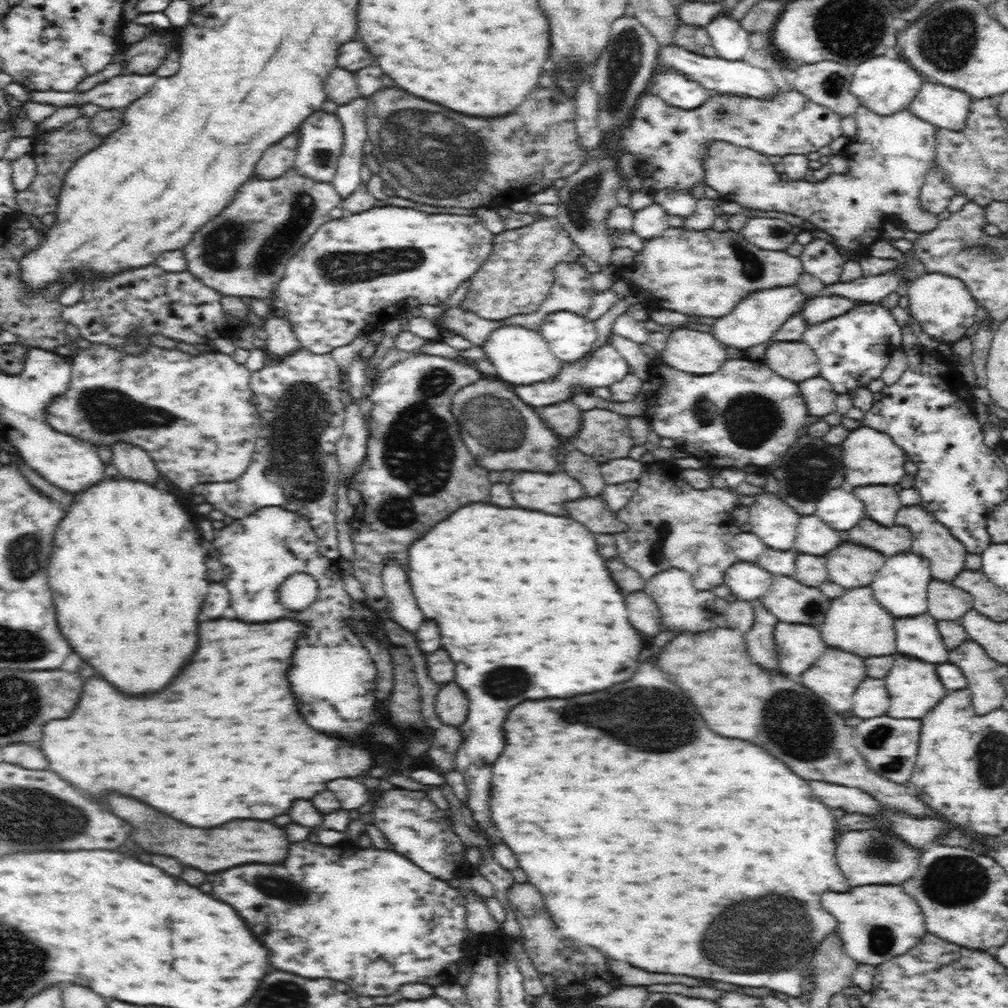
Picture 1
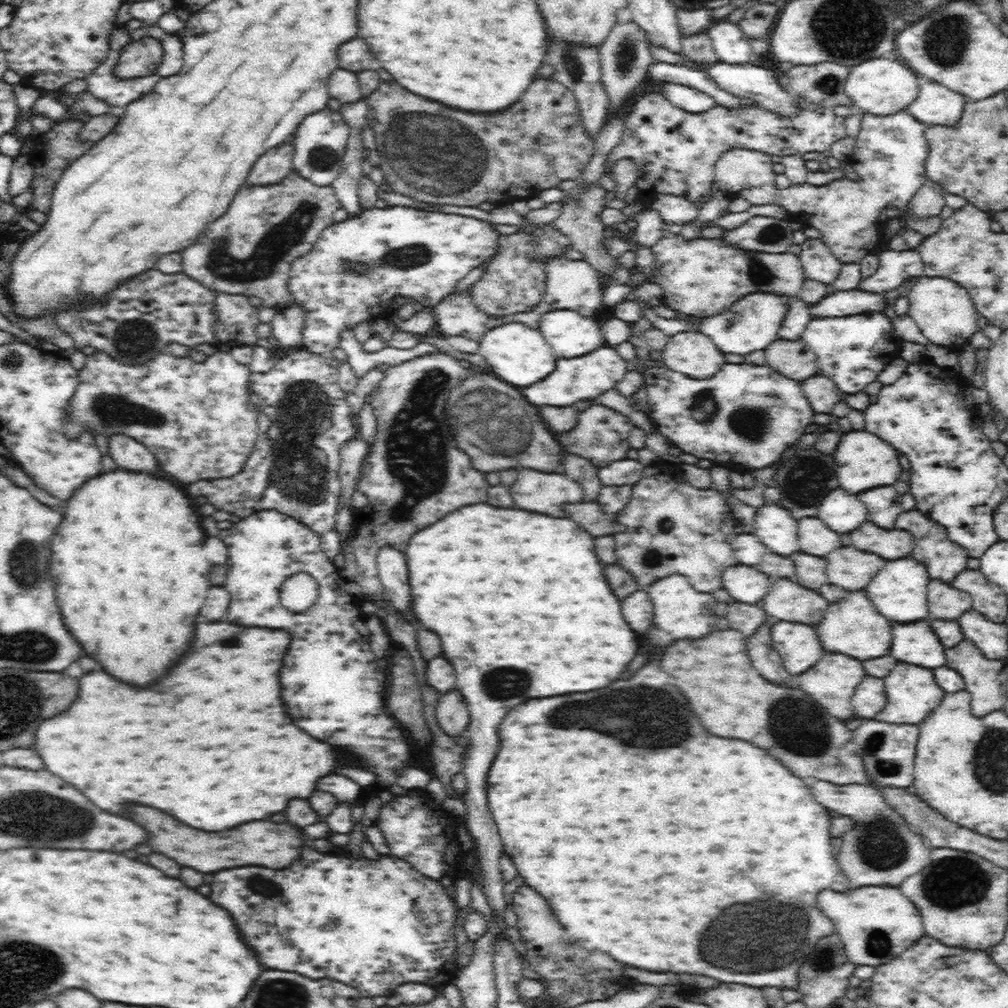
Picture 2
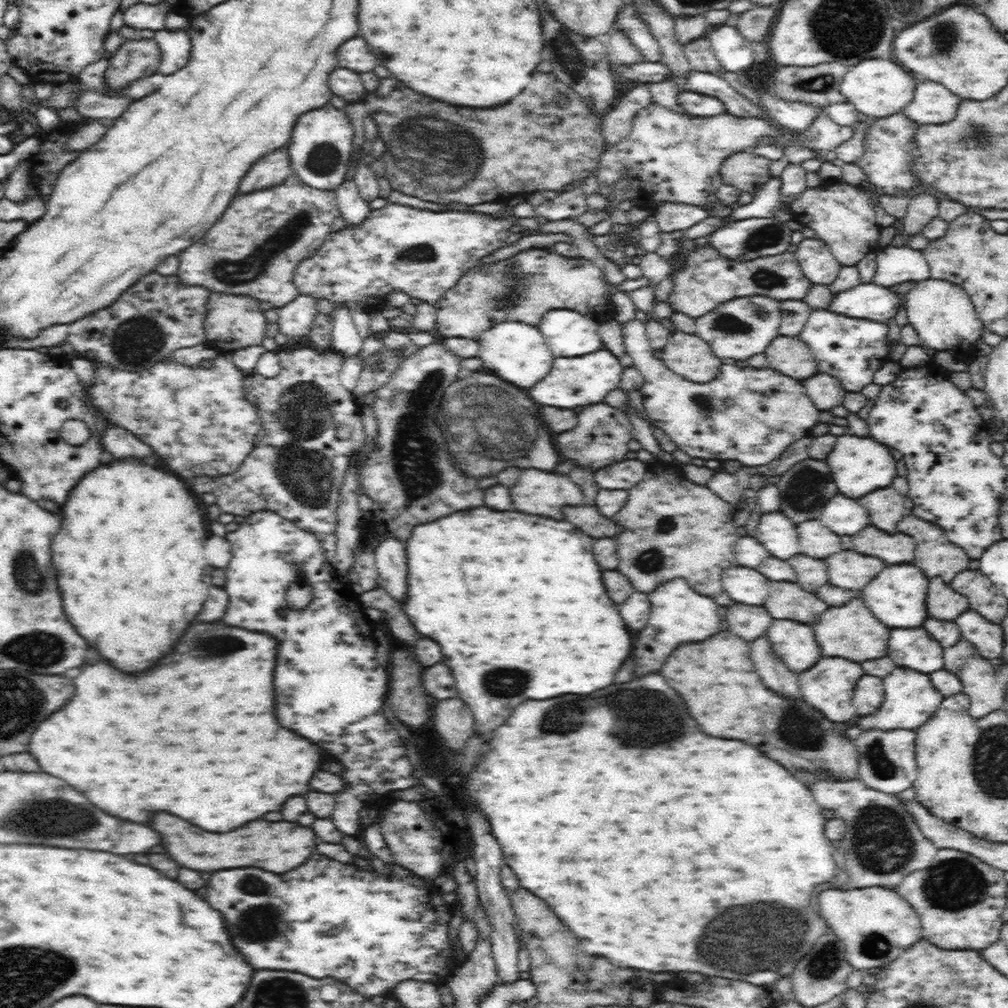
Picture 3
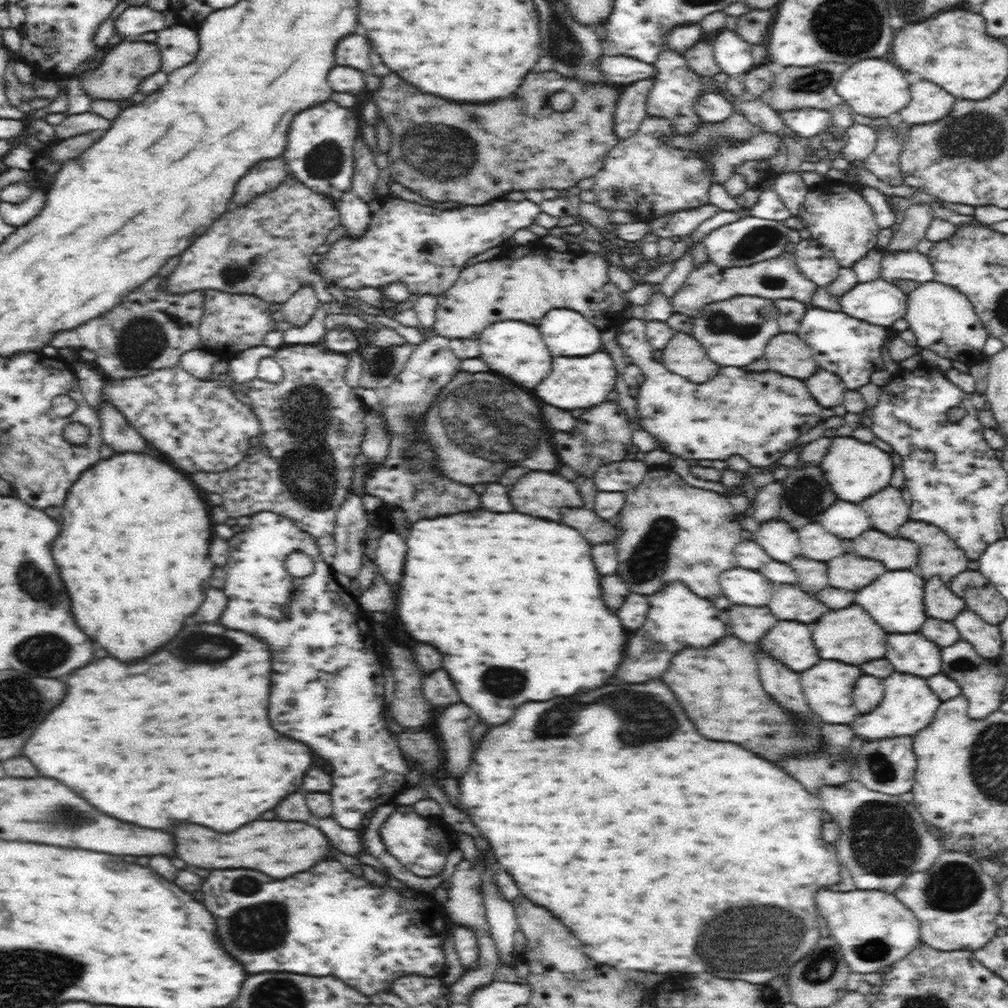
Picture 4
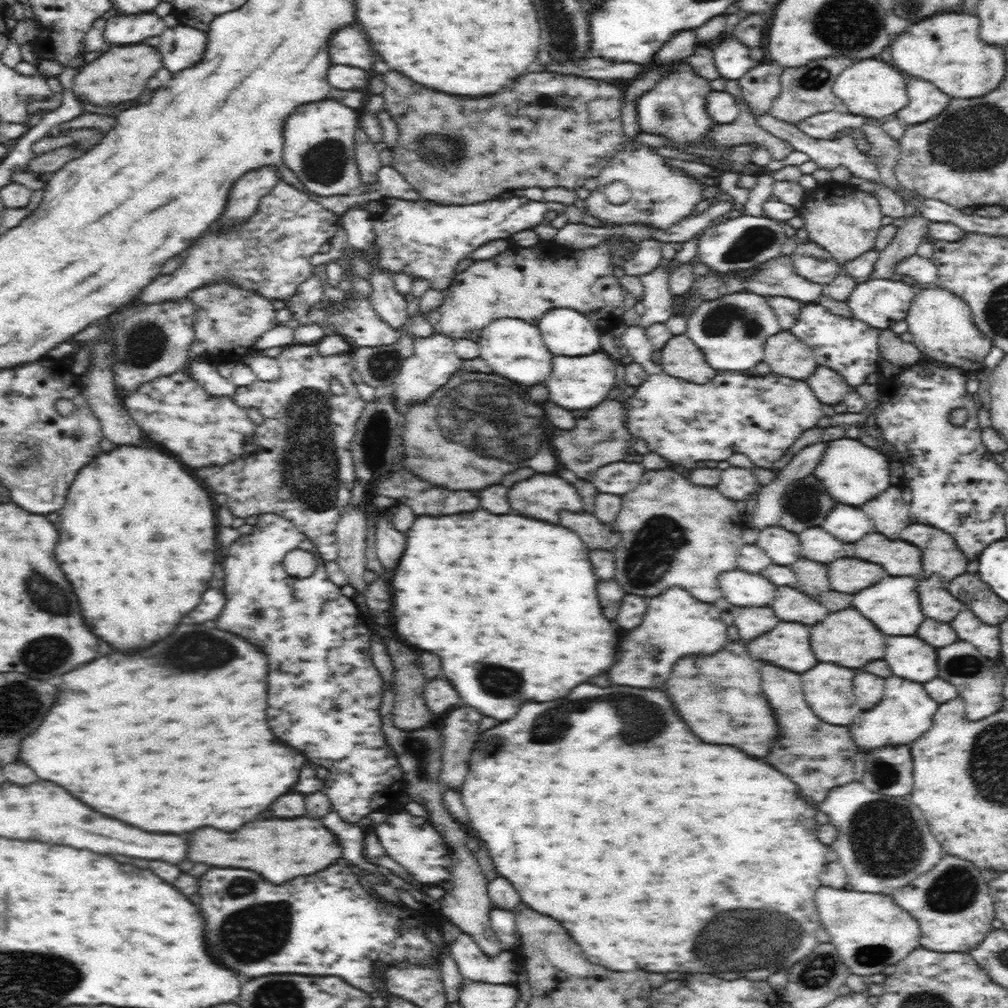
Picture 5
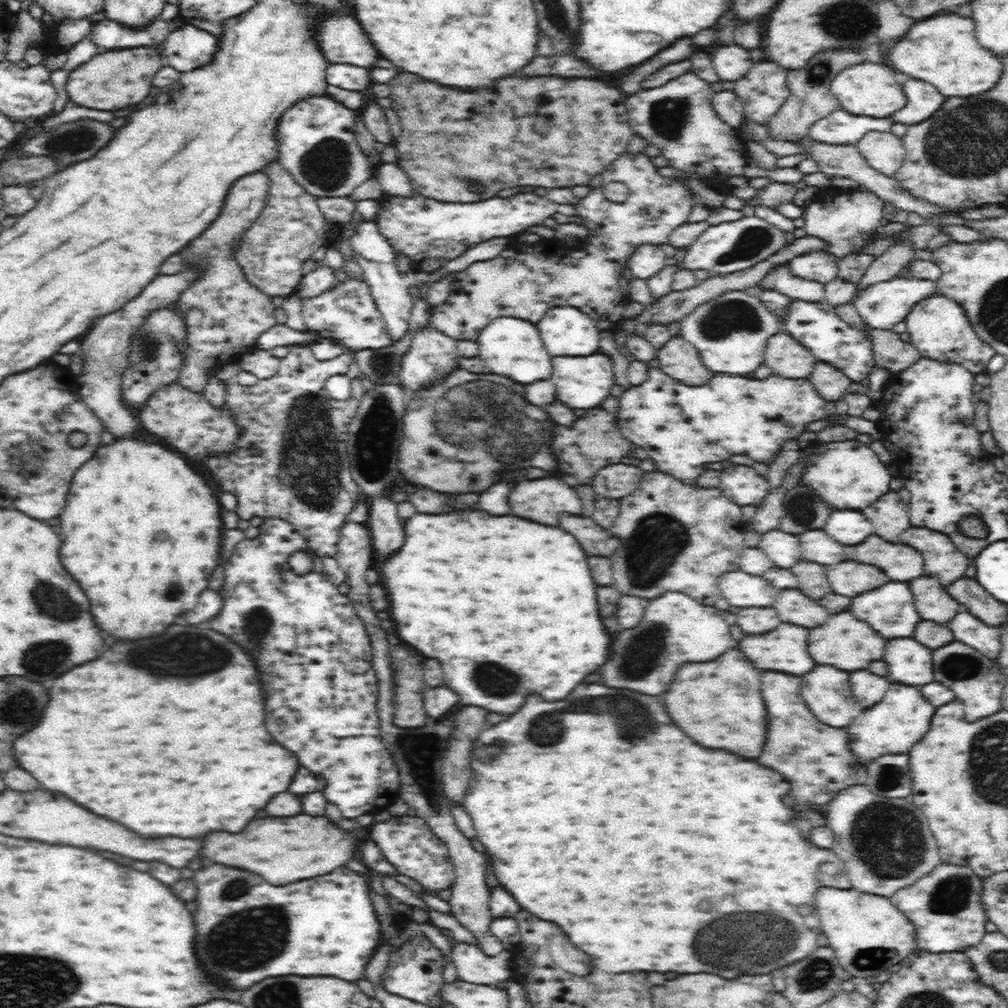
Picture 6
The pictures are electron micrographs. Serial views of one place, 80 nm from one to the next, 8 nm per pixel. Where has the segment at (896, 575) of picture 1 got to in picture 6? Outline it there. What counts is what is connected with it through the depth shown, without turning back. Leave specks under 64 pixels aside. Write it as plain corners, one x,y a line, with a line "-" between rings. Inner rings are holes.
890,582
878,588
876,592
868,592
864,596
858,596
852,600
850,612
856,620
868,624
872,630
876,630
882,638
892,640
892,638
910,638
916,624
920,622
920,616
914,610
912,604
912,594
908,590
908,584
902,582

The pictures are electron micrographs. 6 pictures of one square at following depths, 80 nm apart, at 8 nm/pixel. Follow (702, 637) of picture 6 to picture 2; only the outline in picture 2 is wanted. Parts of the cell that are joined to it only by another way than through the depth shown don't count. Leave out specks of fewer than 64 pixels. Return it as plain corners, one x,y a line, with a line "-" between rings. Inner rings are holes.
684,575
668,576
668,580
656,580
652,588
644,588
652,602
654,602
654,624
648,630
648,638
644,650
658,652
656,646
666,648
674,640
682,638
702,638
708,632
716,630
716,616
712,608
716,606
716,599
710,593
697,591

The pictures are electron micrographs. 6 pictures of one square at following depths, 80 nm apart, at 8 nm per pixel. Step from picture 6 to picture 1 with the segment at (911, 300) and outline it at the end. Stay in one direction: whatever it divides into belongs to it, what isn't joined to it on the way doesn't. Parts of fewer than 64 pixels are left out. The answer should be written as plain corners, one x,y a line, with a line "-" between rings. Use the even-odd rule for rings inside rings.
816,296
814,299
810,299
806,302
803,311
803,319
807,322
808,325
810,324
818,324
818,322
825,321
835,316
841,315
846,311
849,311
851,308
854,308
856,305
861,305
862,303
868,302
859,302
859,300
850,300
849,298
842,298
841,296

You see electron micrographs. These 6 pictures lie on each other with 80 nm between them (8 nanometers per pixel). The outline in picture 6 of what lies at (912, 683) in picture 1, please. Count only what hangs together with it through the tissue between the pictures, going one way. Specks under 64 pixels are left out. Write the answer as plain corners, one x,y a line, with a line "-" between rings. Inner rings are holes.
892,684
886,696
872,708
859,714
846,730
848,730
848,747
860,765
867,766
883,756
902,756
923,739
930,730
930,720
936,707
928,704
916,688

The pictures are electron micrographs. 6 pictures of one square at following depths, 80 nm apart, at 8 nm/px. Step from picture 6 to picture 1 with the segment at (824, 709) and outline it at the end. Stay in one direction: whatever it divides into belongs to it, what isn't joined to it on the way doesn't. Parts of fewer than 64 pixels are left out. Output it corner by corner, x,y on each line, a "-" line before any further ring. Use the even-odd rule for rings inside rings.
828,648
816,664
804,671
800,680
840,715
842,712
849,715
852,694
866,674
867,668
860,656
852,656
850,652
832,652
832,648

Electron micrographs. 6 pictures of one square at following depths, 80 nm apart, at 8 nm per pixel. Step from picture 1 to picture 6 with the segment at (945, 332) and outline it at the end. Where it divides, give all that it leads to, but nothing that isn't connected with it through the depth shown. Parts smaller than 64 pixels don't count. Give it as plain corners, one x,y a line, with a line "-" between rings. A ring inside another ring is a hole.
936,295
935,298
924,299
911,308
903,321
910,340
908,343
912,343
921,357
932,360
952,360
977,375
987,372
988,361
996,356
997,352
990,345
982,342
972,331
964,309
945,296

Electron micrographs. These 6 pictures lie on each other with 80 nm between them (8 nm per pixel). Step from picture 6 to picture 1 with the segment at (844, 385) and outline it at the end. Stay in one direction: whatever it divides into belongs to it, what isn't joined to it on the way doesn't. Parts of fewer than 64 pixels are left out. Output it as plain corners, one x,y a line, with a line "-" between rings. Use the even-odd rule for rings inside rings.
816,376
800,382
800,392
812,416
824,417
835,411
838,393
825,378

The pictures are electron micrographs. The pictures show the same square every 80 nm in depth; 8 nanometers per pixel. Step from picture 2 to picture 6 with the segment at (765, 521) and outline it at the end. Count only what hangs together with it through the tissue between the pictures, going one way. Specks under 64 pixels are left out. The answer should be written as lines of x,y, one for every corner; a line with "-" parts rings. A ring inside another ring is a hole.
779,528
763,534
758,547
772,560
776,568
792,568
798,560
802,560
798,538

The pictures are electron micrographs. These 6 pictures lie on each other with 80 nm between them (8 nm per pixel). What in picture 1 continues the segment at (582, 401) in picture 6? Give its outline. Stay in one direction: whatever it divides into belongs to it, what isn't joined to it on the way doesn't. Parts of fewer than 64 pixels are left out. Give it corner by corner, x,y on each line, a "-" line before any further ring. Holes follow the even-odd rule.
606,343
597,348
594,352
586,356
582,356
580,360
573,362
562,362
560,364
560,374
554,380
548,382
540,382
532,384
532,386
524,386
524,388
512,388
515,392
520,392
519,399
530,404
530,406
547,407
556,404
578,394
578,392
592,392
593,388
610,388
611,384
620,382
630,372
628,369
628,361
614,348
614,345

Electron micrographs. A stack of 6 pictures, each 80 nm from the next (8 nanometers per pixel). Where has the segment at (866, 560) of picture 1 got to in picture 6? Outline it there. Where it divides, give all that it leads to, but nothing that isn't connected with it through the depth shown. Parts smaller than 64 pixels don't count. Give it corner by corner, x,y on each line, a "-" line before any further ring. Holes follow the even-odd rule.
842,562
836,566
828,566
826,576
832,592
848,598
856,598
864,592
876,590
890,582
888,576
884,576
884,572
880,572
878,568
856,562

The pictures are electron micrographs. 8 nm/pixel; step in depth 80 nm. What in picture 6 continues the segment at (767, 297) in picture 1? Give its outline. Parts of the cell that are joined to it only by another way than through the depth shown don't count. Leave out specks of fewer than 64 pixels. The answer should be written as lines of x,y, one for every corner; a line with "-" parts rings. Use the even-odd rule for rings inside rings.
730,291
695,308
676,330
677,335
696,348
702,364
712,374
746,376
765,364
766,338
780,333
778,320
779,317
768,310
758,297
747,291

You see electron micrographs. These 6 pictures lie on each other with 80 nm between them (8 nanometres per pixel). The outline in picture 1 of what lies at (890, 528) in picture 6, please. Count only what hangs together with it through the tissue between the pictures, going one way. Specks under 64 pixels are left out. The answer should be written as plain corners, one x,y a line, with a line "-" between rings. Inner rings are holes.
894,486
860,488
860,492
856,492
856,496
860,496
860,500
864,500
868,518
876,520
882,526
894,526
896,512
902,506

